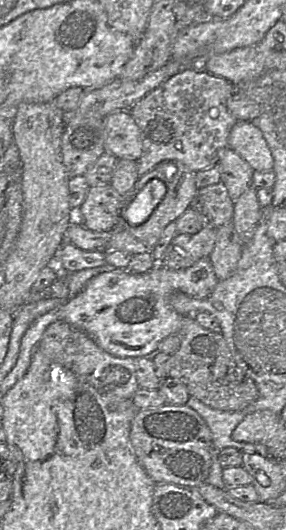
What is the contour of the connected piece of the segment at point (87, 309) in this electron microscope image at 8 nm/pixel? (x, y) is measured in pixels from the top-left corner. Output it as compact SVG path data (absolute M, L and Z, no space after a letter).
M209 257L192 266L169 269L154 266L145 273L115 269L92 278L76 296L58 308L58 320L87 333L107 353L117 357L149 357L159 353L159 343L173 333L179 333L183 316L169 302L170 295L181 291L193 298L208 297L218 283Z

